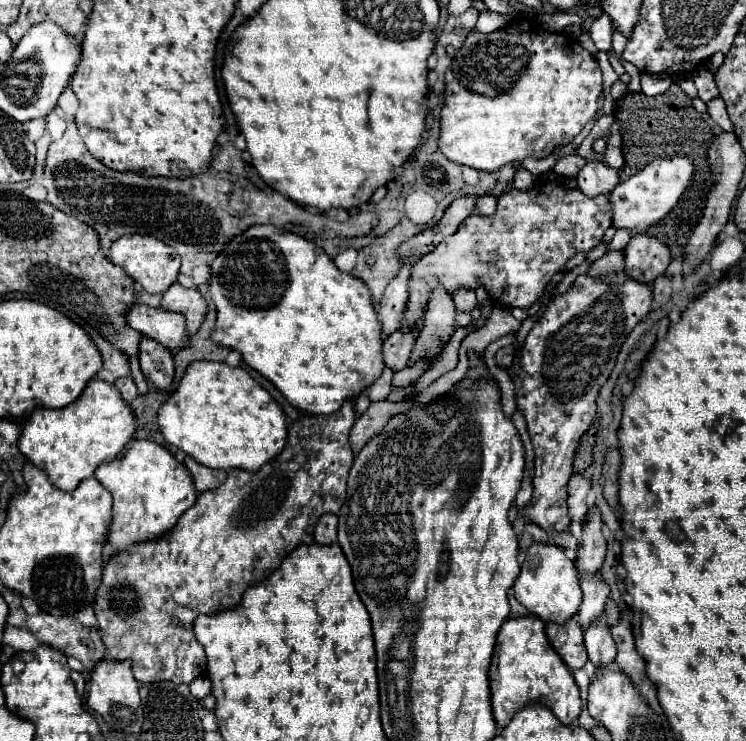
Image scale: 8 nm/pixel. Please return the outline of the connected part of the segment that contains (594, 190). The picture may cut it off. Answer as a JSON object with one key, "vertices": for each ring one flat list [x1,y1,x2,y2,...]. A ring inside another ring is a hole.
{"vertices":[[587,162,577,176,577,184,579,190,591,198,609,194,619,184,619,172,615,168,603,166,601,162]]}

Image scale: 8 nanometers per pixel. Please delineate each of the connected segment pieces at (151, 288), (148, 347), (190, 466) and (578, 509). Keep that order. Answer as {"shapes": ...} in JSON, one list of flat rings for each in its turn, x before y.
{"shapes":[[[131,234,115,240,109,252,109,260,115,266,121,266,149,294,163,294,175,282,181,268,181,258,171,246,159,242,157,238,141,236,141,234]],[[143,338,139,346,139,362,143,376,159,390,169,390,175,378,175,362,167,348,151,338]],[[185,458,185,466,187,470,191,472,193,476,193,482,195,482,195,488,197,492,207,492,207,490,213,490,217,486,221,486,227,478,227,472,225,470,211,470,211,468,205,468,201,464,197,464,193,458]],[[575,472,569,478,567,492,569,492,569,500,567,500,569,516,571,516,573,524,579,526,579,524,583,524,583,518,589,510,589,504,587,504,587,500,591,498,591,480,589,480,589,476]]]}

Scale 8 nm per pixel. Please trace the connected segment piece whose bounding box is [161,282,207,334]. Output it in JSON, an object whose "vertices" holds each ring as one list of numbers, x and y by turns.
{"vertices":[[173,284,161,300,161,308,169,312,179,312,187,318,187,332,195,334,207,314,207,302,199,290,183,288,181,284]]}

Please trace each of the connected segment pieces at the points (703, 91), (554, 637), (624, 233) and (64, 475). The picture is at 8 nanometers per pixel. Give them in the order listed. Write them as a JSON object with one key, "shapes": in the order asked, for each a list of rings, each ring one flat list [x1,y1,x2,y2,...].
{"shapes":[[[699,68,693,72,693,80,695,80,695,86,699,90,699,98,703,102,709,102,713,98,719,98,719,88,713,80,713,74,707,70,707,68]],[[575,620,565,624,547,624,547,638,569,670,579,670,587,664,589,658,583,646,583,630]],[[619,229,616,231,614,237,608,245,608,251,623,249,632,238,631,232,625,229]],[[91,380,83,394,71,402,67,408,59,408,59,410,51,410,51,408,37,408,29,420,23,424,23,432,19,438,19,450,41,470,47,472,49,480,65,492,75,490,75,486,79,486,79,482,87,480,93,476,95,468,103,462,111,462,113,458,117,458,121,454,121,450,133,440,133,434,137,430,137,420,133,414,133,408,129,404,123,402,119,390,115,390,113,384,107,384,103,380]]]}

